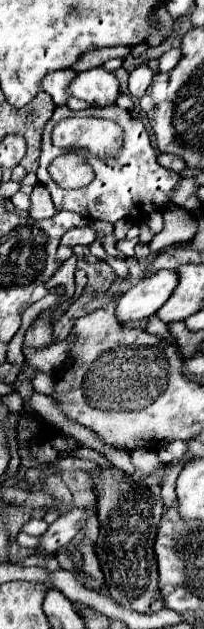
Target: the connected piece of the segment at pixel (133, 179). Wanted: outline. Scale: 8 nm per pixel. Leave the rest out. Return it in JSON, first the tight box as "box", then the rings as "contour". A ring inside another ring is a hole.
{"box":[37,105,181,223],"contour":[[[113,105],[107,109],[87,109],[87,111],[71,111],[69,107],[57,107],[53,117],[49,119],[49,123],[45,125],[43,131],[43,145],[41,145],[41,163],[37,169],[37,179],[39,183],[43,183],[47,187],[47,191],[51,193],[51,199],[55,203],[57,211],[75,211],[83,217],[91,217],[95,221],[109,221],[115,223],[119,219],[127,219],[133,223],[143,221],[147,215],[155,213],[155,211],[169,211],[175,203],[173,203],[173,193],[175,193],[175,185],[181,181],[181,175],[165,169],[157,163],[157,153],[151,147],[151,137],[145,129],[145,125],[131,117],[129,111]],[[65,117],[103,117],[103,119],[115,119],[123,131],[125,131],[125,141],[123,141],[123,149],[119,151],[119,155],[115,159],[93,159],[93,157],[85,157],[85,161],[93,167],[95,177],[89,185],[81,187],[81,189],[63,189],[59,187],[47,167],[51,165],[53,159],[57,159],[63,151],[59,147],[55,147],[51,143],[51,131],[57,125],[57,121],[65,119]]]}

